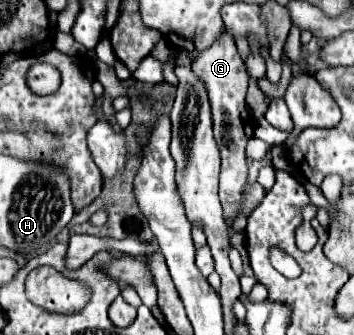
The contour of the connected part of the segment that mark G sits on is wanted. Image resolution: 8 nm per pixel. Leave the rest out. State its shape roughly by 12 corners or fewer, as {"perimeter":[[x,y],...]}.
{"perimeter":[[222,28],[192,70],[210,96],[224,218],[266,196],[248,186],[248,76]]}

